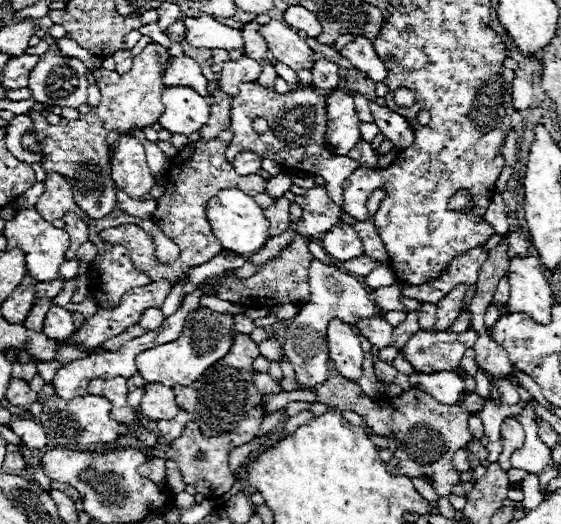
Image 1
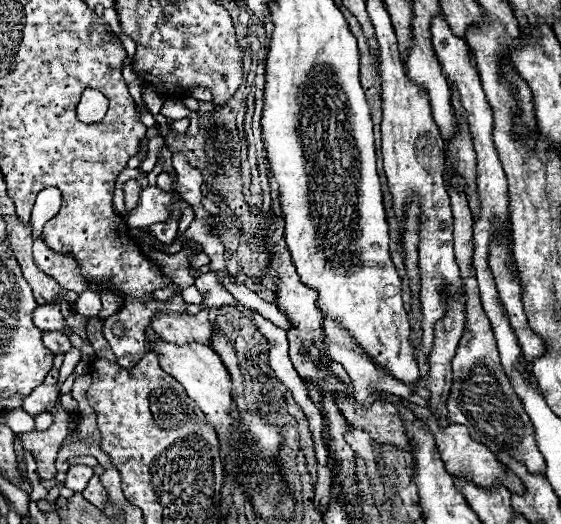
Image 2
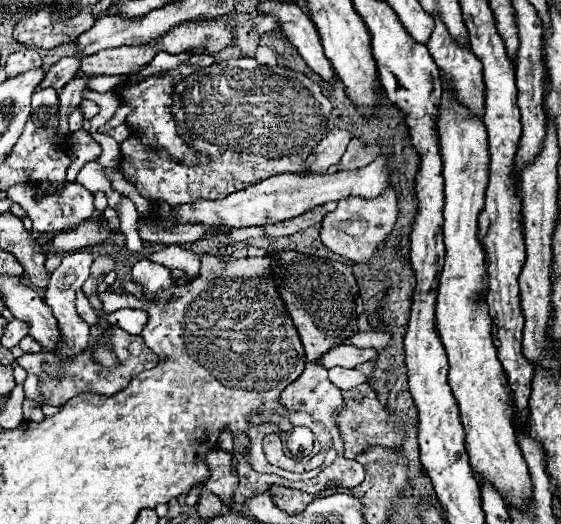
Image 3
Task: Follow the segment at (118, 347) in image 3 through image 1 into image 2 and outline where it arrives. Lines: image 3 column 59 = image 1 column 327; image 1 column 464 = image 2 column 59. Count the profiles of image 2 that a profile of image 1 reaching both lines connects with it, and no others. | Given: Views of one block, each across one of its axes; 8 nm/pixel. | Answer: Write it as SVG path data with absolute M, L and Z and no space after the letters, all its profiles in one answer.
M56 408L52 410L54 414L54 424L50 430L46 432L38 432L38 430L32 430L32 432L24 432L22 434L22 446L34 456L36 460L36 466L38 466L38 474L42 480L52 480L58 470L54 466L56 462L56 454L60 450L60 444L62 440L66 438L66 434L70 434L70 422L72 422L72 416L68 412L64 412L62 408Z

